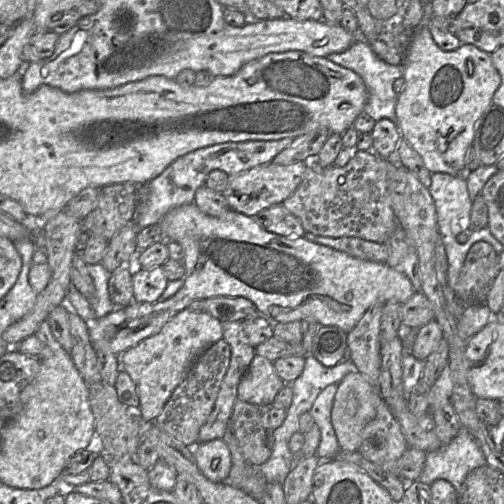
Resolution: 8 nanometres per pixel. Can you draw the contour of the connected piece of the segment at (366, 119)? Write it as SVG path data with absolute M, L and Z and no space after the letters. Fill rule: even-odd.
M359 37L347 50L330 54L327 59L358 74L367 88L368 98L364 112L356 118L353 125L358 133L371 133L375 123L384 118L397 125L396 104L398 94L394 91L393 84L397 79L403 77L402 65L396 66L384 62L373 52L369 43Z

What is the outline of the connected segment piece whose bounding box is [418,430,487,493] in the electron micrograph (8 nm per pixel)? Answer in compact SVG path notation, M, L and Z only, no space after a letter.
M462 430L449 445L426 453L418 481L431 485L436 480L443 479L450 482L459 493L467 475L486 464L479 443L468 431Z

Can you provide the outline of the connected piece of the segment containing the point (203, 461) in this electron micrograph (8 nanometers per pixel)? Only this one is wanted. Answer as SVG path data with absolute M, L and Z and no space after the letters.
M222 439L197 443L193 447L197 466L211 481L226 481L232 466L230 451Z

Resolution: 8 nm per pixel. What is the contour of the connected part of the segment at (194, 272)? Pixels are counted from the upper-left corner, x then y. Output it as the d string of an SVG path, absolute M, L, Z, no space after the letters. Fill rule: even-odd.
M195 203L182 205L169 211L159 222L165 240L178 242L185 254L184 284L167 300L137 303L117 307L113 312L90 322L89 336L95 350L121 355L147 337L157 333L177 313L196 299L215 296L244 297L272 323L315 319L321 326L335 326L349 333L362 315L375 304L388 301L405 303L416 291L410 279L386 263L362 260L328 246L302 237L285 237L266 231L256 220L235 210L219 217L201 212Z

